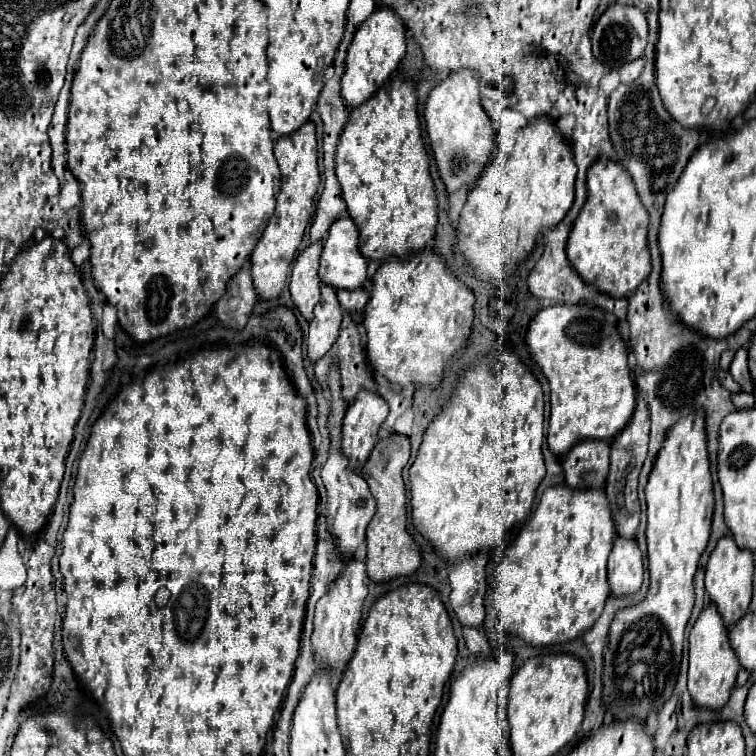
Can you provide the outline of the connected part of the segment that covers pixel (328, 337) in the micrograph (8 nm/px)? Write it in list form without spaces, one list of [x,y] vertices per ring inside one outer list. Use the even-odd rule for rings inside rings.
[[[322,286],[322,298],[314,308],[314,320],[310,322],[310,334],[306,340],[306,352],[312,362],[320,360],[336,342],[340,334],[342,306],[338,304],[336,290]]]

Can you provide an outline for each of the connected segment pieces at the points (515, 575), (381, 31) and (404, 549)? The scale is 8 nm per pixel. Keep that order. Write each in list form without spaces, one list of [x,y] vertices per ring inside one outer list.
[[[570,486],[546,488],[534,516],[520,530],[518,538],[508,548],[506,558],[496,568],[494,602],[500,612],[500,626],[532,648],[564,644],[590,630],[602,614],[604,602],[610,594],[606,560],[614,536],[614,518],[604,490],[574,490]]]
[[[378,8],[372,16],[356,30],[354,40],[348,48],[346,56],[346,72],[342,76],[342,100],[348,108],[356,108],[370,100],[388,76],[398,68],[402,56],[406,52],[406,30],[402,28],[402,20],[394,16],[388,8]]]
[[[390,434],[386,440],[380,440],[376,444],[376,448],[370,454],[370,460],[360,470],[360,476],[368,482],[370,492],[376,498],[376,514],[368,526],[368,556],[366,556],[366,574],[372,582],[386,582],[386,580],[392,580],[398,576],[410,576],[420,566],[420,550],[406,530],[406,488],[404,488],[404,480],[402,480],[402,470],[404,470],[408,458],[410,458],[410,442],[406,440],[406,436]]]

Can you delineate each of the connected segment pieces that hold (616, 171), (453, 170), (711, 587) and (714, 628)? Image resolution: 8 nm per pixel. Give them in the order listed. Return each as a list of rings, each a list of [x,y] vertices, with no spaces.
[[[610,160],[594,162],[588,168],[586,188],[586,204],[568,236],[568,260],[586,284],[596,286],[602,294],[612,298],[626,298],[642,280],[646,280],[652,268],[646,244],[648,212],[642,208],[642,202],[634,192],[634,182],[626,176],[626,170]]]
[[[452,72],[446,80],[432,88],[424,106],[426,132],[436,158],[438,174],[446,186],[446,194],[472,186],[482,176],[488,158],[494,152],[494,128],[488,114],[480,106],[480,84],[482,82],[476,72]]]
[[[730,536],[720,538],[720,542],[714,548],[714,552],[710,554],[710,560],[708,560],[708,566],[706,566],[706,592],[708,592],[710,602],[714,602],[714,606],[718,608],[726,628],[736,624],[746,614],[746,610],[750,606],[752,572],[754,572],[752,554],[738,550],[734,540],[730,540]]]
[[[708,604],[700,618],[696,620],[692,632],[690,632],[690,668],[688,668],[688,692],[692,696],[692,702],[700,708],[720,710],[728,698],[730,690],[736,684],[738,674],[738,660],[734,660],[734,652],[730,652],[728,642],[728,630],[722,628],[722,620],[718,620],[718,612],[714,612],[714,606]]]

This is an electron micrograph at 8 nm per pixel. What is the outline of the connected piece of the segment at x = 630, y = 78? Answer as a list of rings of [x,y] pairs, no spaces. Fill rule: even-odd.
[[[638,58],[638,60],[630,62],[630,64],[624,64],[624,66],[618,70],[618,72],[620,72],[620,80],[622,80],[622,84],[630,84],[630,82],[634,82],[634,80],[640,76],[642,68],[644,68],[644,60],[642,60],[642,58]]]

